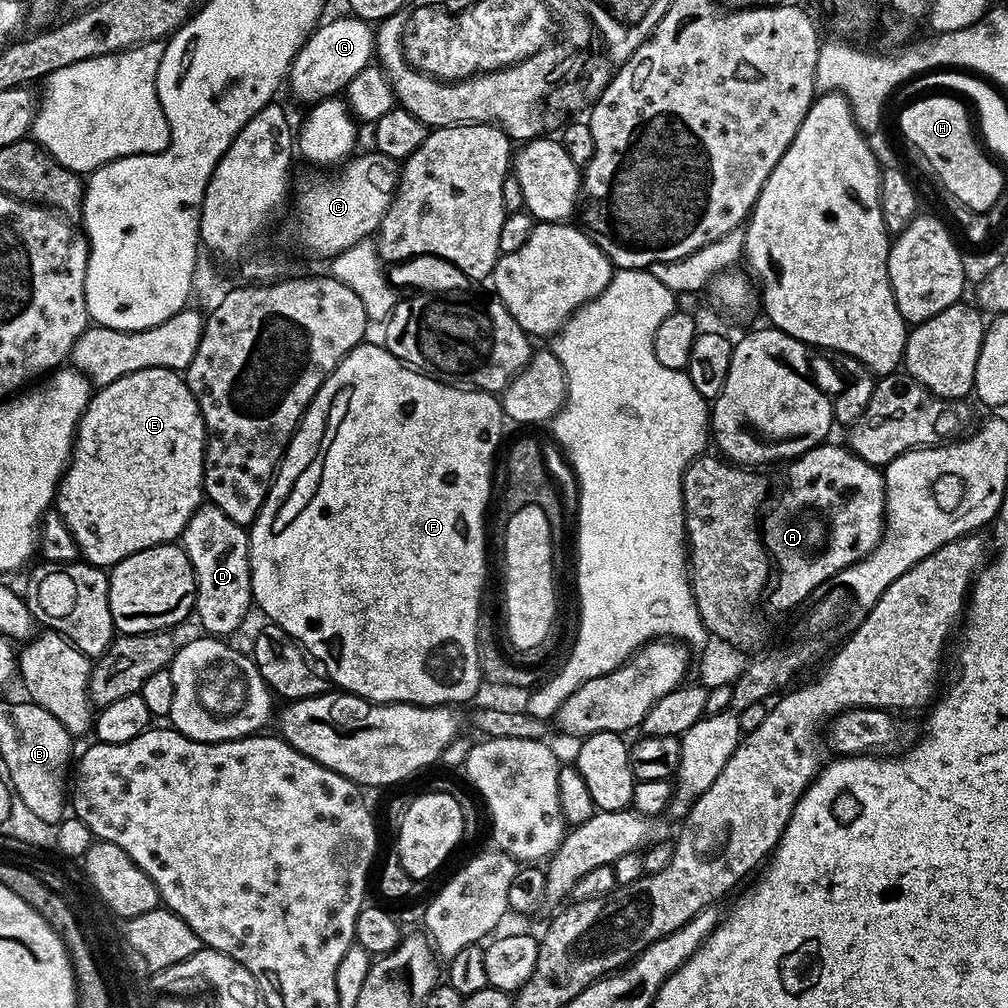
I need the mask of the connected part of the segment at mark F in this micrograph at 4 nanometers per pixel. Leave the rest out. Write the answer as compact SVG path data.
M362 342L362 343L361 343L361 344L360 344L360 345L358 345L358 347L357 347L357 348L355 348L355 349L354 349L354 350L350 350L350 354L346 354L346 358L342 358L342 362L338 362L338 366L337 366L337 367L336 367L336 368L335 368L335 370L333 370L333 371L332 371L332 373L330 373L330 375L329 375L329 376L328 376L328 377L327 377L327 378L326 378L326 382L325 382L325 383L324 383L324 385L322 385L322 387L320 387L320 389L319 389L319 390L318 390L318 394L317 394L317 395L316 395L316 396L315 396L315 397L314 397L314 399L313 399L313 400L312 400L312 401L311 401L311 402L310 402L310 406L309 406L309 407L308 407L308 409L307 409L307 410L305 410L305 412L304 412L304 416L303 416L303 417L302 417L302 419L300 419L300 425L298 425L298 427L297 427L297 428L296 428L296 432L295 432L295 433L294 433L294 435L293 435L293 436L292 436L292 440L291 440L291 441L290 441L290 442L289 442L289 443L288 443L288 448L287 448L287 450L286 450L286 451L284 451L284 458L283 458L283 460L281 460L281 461L280 461L280 467L279 467L279 468L277 468L277 469L276 469L276 474L275 474L275 476L273 476L273 477L272 477L272 479L271 479L271 481L270 481L270 487L269 487L269 490L268 490L268 497L266 497L266 499L264 499L264 504L263 504L263 505L262 505L262 506L261 506L261 507L260 507L260 512L259 512L259 514L257 514L257 515L256 515L256 521L254 521L254 522L253 522L253 524L251 524L251 526L250 526L250 527L249 527L249 528L248 528L248 538L249 538L249 570L251 570L251 572L252 572L252 599L253 599L253 601L254 601L254 604L255 604L255 607L256 607L256 608L257 608L257 609L258 609L258 608L259 608L259 607L260 607L260 608L261 608L261 610L262 610L262 611L264 611L264 612L265 612L265 614L266 614L266 615L268 615L268 617L267 617L267 619L268 619L268 620L269 620L269 621L272 621L272 622L274 622L274 623L276 623L276 624L277 624L277 625L278 625L278 626L279 626L279 627L280 627L280 629L282 629L282 631L283 631L283 632L284 632L284 634L285 634L285 636L287 636L287 637L288 637L288 639L289 639L289 640L291 640L291 641L293 641L293 642L295 642L295 643L297 643L297 644L299 644L299 645L300 645L300 647L301 647L301 648L303 648L303 649L304 649L304 651L305 651L305 653L307 653L307 655L308 655L308 656L309 656L309 657L311 657L311 659L312 659L312 660L313 660L313 661L316 661L316 662L318 662L318 664L319 664L319 660L320 660L320 664L321 664L321 665L320 665L320 664L319 664L319 667L320 667L320 668L321 668L321 669L322 669L322 672L323 672L323 675L324 675L324 676L325 676L325 677L327 677L327 679L328 679L328 680L329 680L329 681L331 681L331 683L332 683L332 680L333 680L333 682L334 682L334 683L336 683L336 684L333 684L333 685L335 685L335 687L336 687L336 688L337 688L337 689L339 689L339 691L342 691L342 692L353 692L353 694L354 694L354 695L356 695L356 696L360 696L360 697L361 697L361 698L362 698L362 699L363 699L363 700L370 700L370 701L372 701L372 703L374 703L374 704L418 704L418 705L421 705L421 706L460 706L460 703L462 703L462 702L463 702L463 700L468 700L468 699L470 699L470 698L471 698L471 696L472 696L472 695L474 695L474 694L475 694L475 692L476 692L476 691L478 691L478 690L479 690L479 688L480 688L480 684L481 684L481 685L482 685L482 673L481 673L481 670L480 670L480 646L479 646L479 643L478 643L478 635L477 635L477 636L476 636L476 631L478 631L478 630L479 630L479 628L480 628L480 591L482 591L482 590L483 590L483 588L484 588L484 575L486 575L486 574L487 574L487 572L488 572L488 552L487 552L487 550L486 550L486 549L484 549L484 511L486 511L486 510L487 510L487 508L488 508L488 499L490 499L490 498L491 498L491 496L492 496L492 459L494 459L494 458L495 458L495 456L496 456L496 447L498 447L498 446L499 446L499 444L500 444L500 435L502 435L502 434L503 434L503 432L504 432L504 424L505 424L505 425L506 425L506 417L505 417L505 415L504 415L504 410L503 410L503 407L502 407L502 404L501 404L501 401L500 401L500 400L499 400L499 399L497 399L497 397L496 397L496 396L495 396L495 395L493 395L493 393L491 393L491 392L482 392L482 391L479 391L479 390L477 390L477 389L475 389L475 388L469 388L469 387L467 387L467 386L457 386L457 385L456 385L456 384L455 384L455 383L452 383L452 382L445 382L445 381L443 381L443 380L441 380L441 379L439 379L439 378L437 378L437 377L434 377L434 376L430 376L430 375L427 375L427 374L425 374L425 373L423 373L423 372L421 372L421 371L419 371L419 370L417 370L417 369L415 369L415 368L409 368L409 367L408 367L408 365L406 365L406 364L403 364L403 362L402 362L402 361L400 361L400 360L399 360L399 359L398 359L398 358L394 358L394 354L390 354L390 353L389 353L389 352L388 352L388 349L387 349L387 348L385 348L385 347L383 347L383 346L381 346L381 345L380 345L380 344L379 344L379 343L376 343L376 344L377 344L377 345L376 345L376 344L368 344L368 343L369 343L369 342Z

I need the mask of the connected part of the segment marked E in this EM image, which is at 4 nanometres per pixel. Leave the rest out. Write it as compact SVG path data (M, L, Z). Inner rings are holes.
M151 368L138 370L134 374L126 374L126 378L118 378L114 382L97 387L92 394L80 424L76 428L76 440L72 443L72 458L64 474L60 478L60 487L56 490L55 511L66 522L70 534L80 547L80 555L87 563L100 569L111 569L112 565L122 562L130 554L138 554L138 550L146 550L150 546L158 546L175 541L183 532L194 510L199 508L204 495L204 462L206 459L206 433L204 419L200 413L198 402L190 390L187 379L179 371L170 368Z

